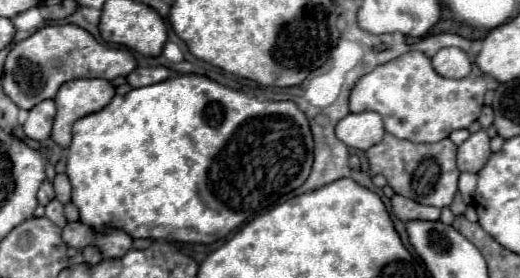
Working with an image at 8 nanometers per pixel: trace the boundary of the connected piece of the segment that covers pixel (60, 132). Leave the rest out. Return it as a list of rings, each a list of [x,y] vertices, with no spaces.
[[[75,79],[65,83],[53,99],[57,115],[51,139],[61,147],[69,147],[73,123],[85,115],[101,111],[113,95],[115,89],[105,79]]]

